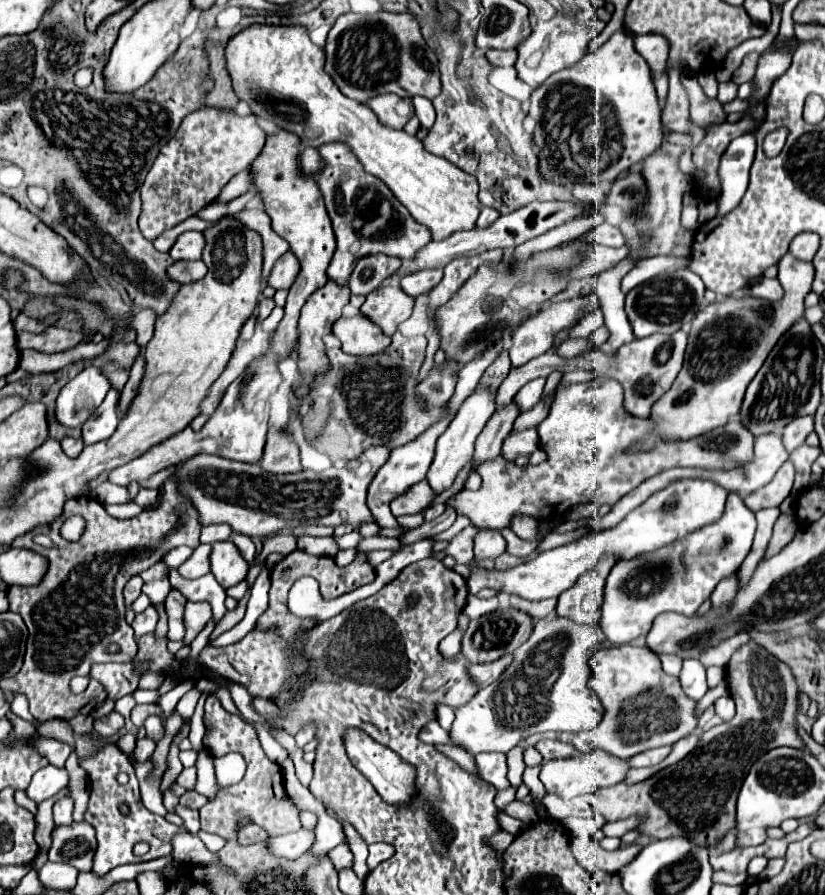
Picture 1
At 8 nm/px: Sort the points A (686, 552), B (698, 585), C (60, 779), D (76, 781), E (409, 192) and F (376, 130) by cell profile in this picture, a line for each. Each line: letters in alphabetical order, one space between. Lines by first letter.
A B
C
D
E F

